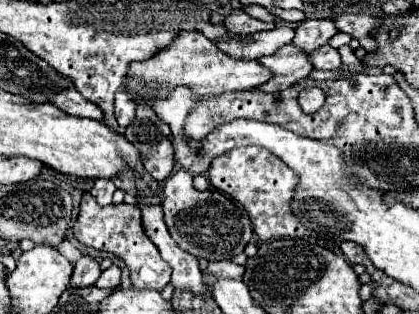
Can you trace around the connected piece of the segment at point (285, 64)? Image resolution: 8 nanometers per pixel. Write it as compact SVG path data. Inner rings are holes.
M291 43L281 47L273 55L261 57L259 63L263 63L265 67L269 67L273 71L273 79L269 83L265 83L265 87L259 87L259 91L267 91L267 93L283 91L283 89L295 85L299 79L309 77L309 73L313 71L309 55Z

